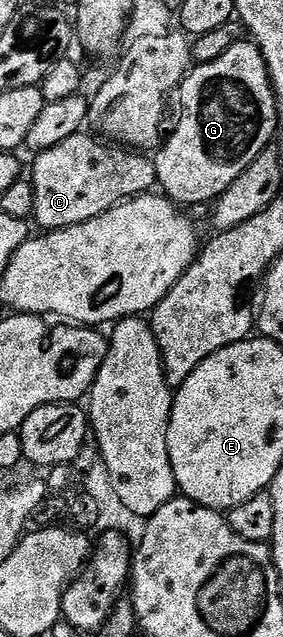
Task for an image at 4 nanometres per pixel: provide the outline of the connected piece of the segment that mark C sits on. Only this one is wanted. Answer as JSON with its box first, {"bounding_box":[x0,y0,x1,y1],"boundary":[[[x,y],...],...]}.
{"bounding_box":[29,131,156,230],"boundary":[[[83,131],[77,132],[65,139],[65,143],[57,143],[57,147],[49,147],[34,154],[35,166],[31,169],[29,180],[33,187],[33,221],[40,225],[40,230],[64,229],[77,223],[85,223],[89,219],[97,219],[128,197],[139,197],[156,188],[155,163],[150,156],[116,147],[95,135],[86,137],[85,134]]]}

